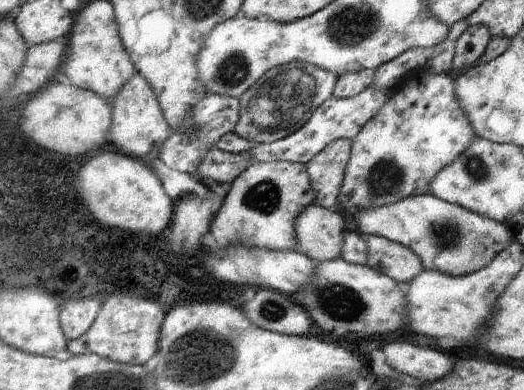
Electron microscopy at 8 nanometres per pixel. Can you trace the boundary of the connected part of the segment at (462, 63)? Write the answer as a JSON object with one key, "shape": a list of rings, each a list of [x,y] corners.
{"shape":[[[470,25],[456,41],[455,54],[449,74],[455,77],[460,72],[477,64],[491,40],[486,25]]]}

